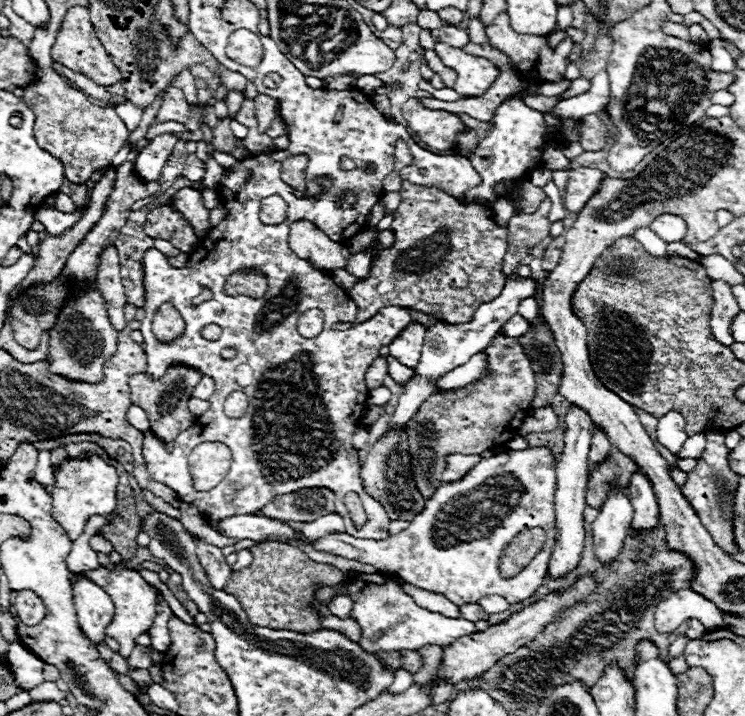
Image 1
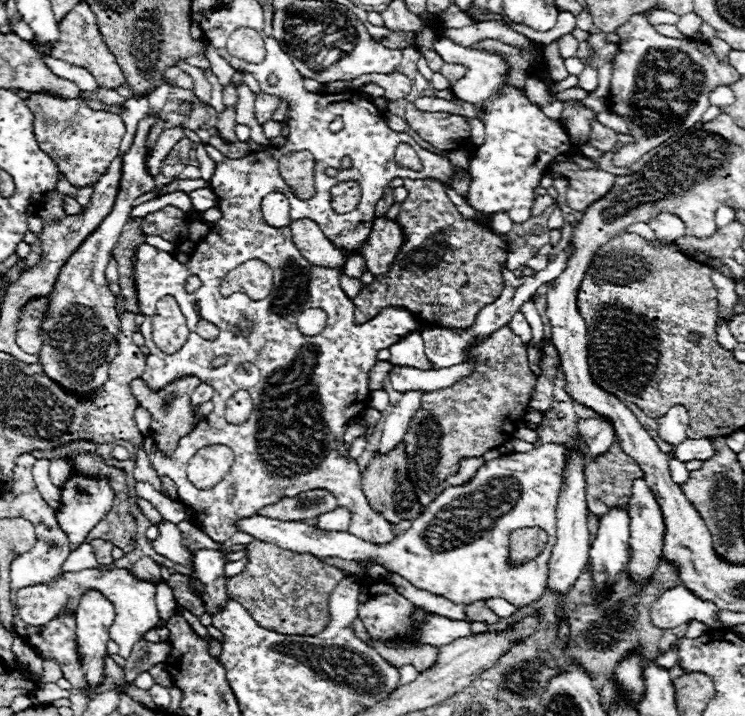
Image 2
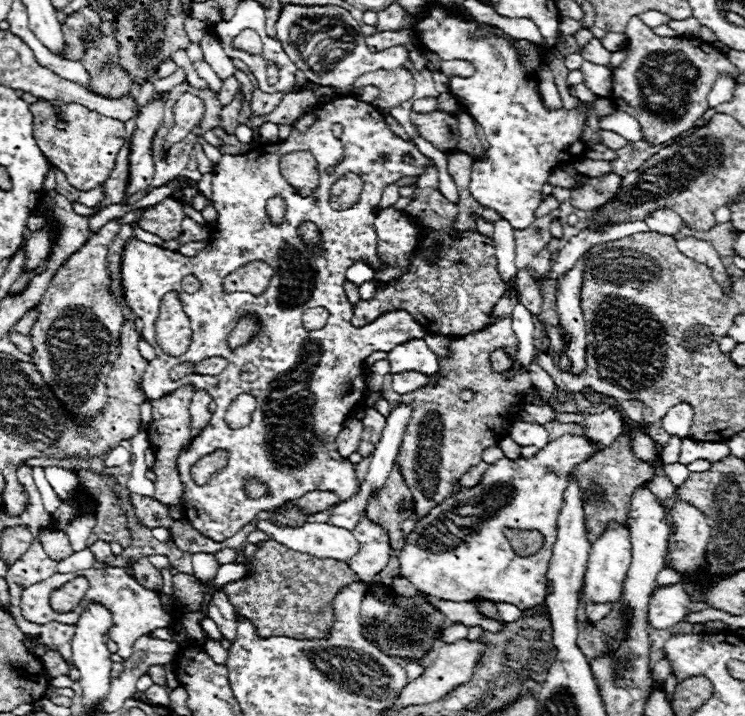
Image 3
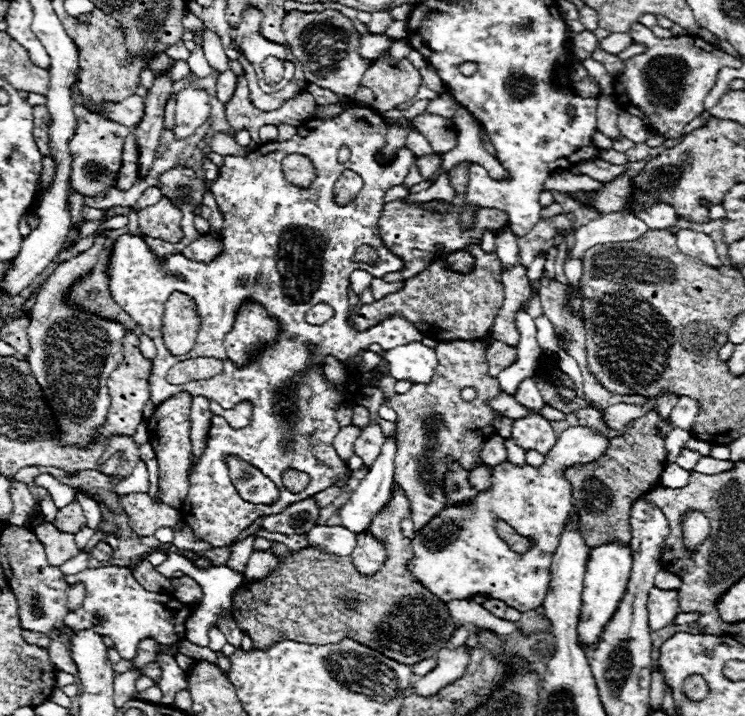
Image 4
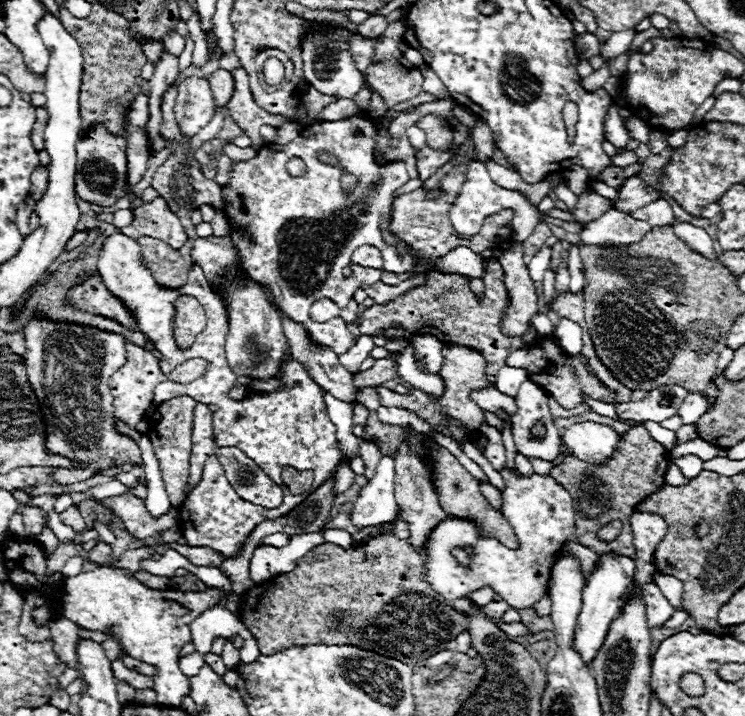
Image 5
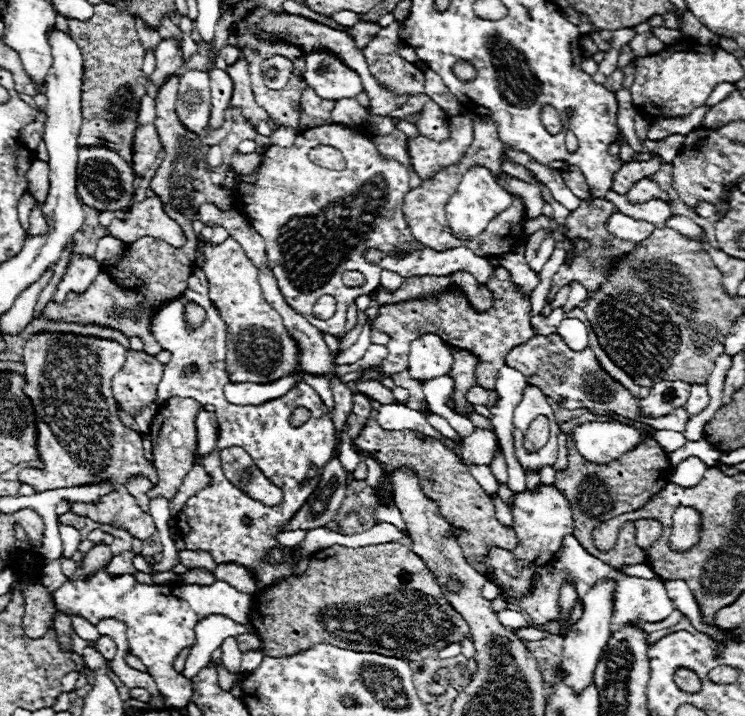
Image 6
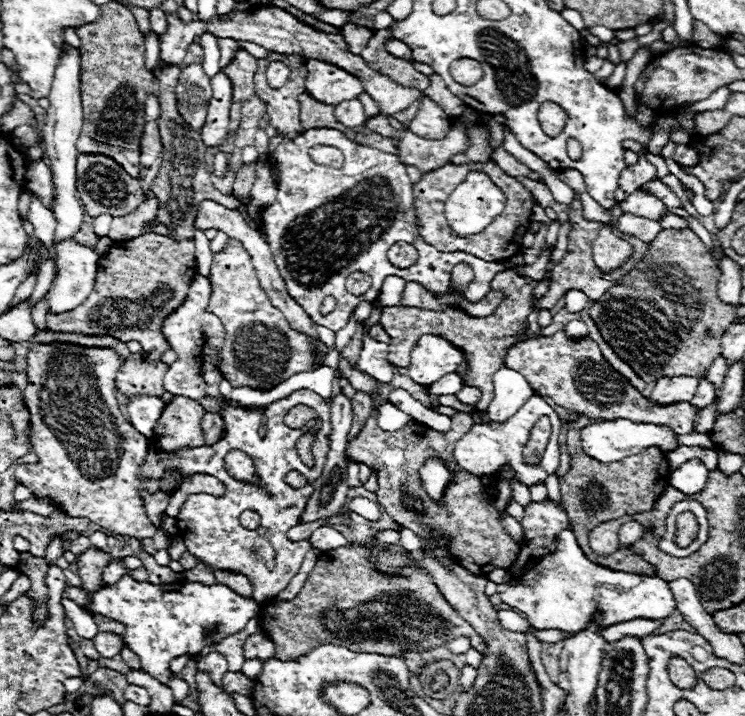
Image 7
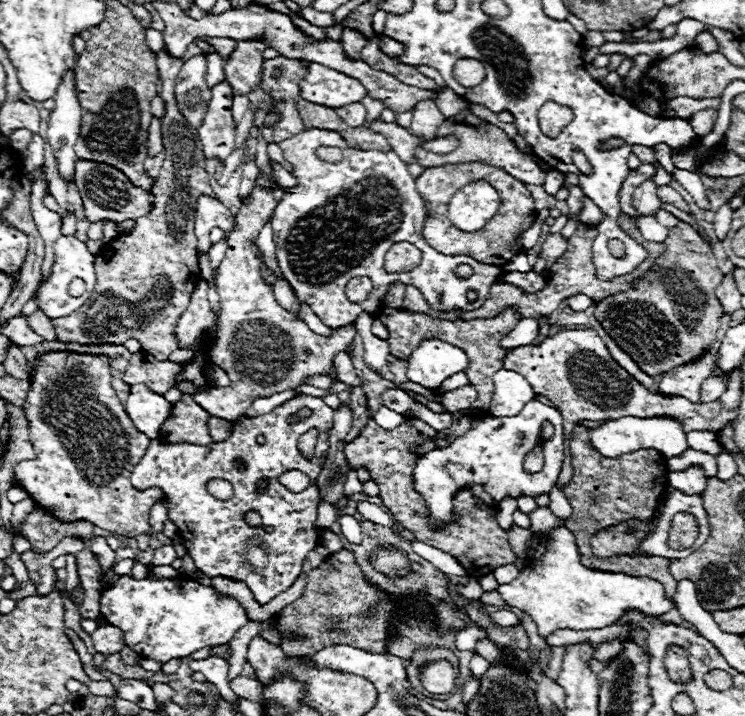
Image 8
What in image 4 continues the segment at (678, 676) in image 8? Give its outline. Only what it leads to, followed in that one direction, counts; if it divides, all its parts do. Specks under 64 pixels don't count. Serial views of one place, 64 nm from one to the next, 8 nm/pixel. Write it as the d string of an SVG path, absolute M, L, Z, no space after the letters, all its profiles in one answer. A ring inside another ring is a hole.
M688 676L686 682L682 684L682 692L690 700L704 700L708 694L708 684L704 682L702 676Z

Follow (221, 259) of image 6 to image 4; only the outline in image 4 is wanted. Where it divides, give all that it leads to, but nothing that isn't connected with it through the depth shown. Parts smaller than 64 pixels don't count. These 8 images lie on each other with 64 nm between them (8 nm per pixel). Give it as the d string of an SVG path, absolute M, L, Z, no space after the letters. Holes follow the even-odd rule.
M216 234L202 236L194 240L190 246L186 246L182 254L186 258L194 258L196 262L210 262L210 258L218 258L218 254L222 254L222 238L218 238ZM244 302L238 308L232 330L226 334L224 346L228 358L236 366L250 364L250 358L258 352L262 342L274 344L278 338L278 320L274 320L266 308L258 302Z

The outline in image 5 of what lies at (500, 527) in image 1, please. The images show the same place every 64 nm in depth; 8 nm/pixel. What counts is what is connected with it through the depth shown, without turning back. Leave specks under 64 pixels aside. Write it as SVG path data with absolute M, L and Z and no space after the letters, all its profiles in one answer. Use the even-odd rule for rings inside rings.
M582 422L568 428L562 440L566 442L568 456L574 454L584 462L606 462L614 454L622 434L606 424ZM504 468L502 478L506 490L502 492L502 514L518 534L518 549L512 550L496 542L494 538L478 540L478 528L472 522L446 518L428 540L428 556L424 558L428 582L444 598L462 598L482 586L492 586L496 594L506 600L512 608L530 608L544 594L552 564L564 542L574 534L574 508L568 490L558 486L558 482L548 476L534 474L532 478L514 476ZM322 530L322 532L326 536L326 540L332 542L332 544L338 544L342 548L350 548L352 546L352 536L348 532L344 532L344 530ZM454 546L472 546L476 550L474 560L470 562L470 572L466 572L450 554Z

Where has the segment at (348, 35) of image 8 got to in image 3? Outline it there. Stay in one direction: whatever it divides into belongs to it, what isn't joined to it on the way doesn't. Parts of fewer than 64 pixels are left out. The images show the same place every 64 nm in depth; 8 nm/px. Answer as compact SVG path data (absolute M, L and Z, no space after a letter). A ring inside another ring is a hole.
M394 2L392 6L388 6L386 10L378 12L378 22L376 22L376 30L396 30L396 28L412 28L414 16L404 14L402 6L398 2Z

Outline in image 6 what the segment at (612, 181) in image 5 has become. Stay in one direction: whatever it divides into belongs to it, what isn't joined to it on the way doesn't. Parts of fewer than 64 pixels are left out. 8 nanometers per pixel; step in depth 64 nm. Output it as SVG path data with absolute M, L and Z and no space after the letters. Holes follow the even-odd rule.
M648 160L648 162L630 162L620 168L620 172L614 176L612 190L616 194L626 194L638 180L650 178L658 172L660 160Z

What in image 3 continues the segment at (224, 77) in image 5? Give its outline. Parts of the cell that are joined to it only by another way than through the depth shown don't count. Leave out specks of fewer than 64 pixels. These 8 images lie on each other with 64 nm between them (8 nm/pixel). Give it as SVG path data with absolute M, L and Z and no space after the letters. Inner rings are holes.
M234 76L222 80L222 88L220 88L220 92L218 92L218 100L220 100L220 104L230 104L232 98L236 96L238 88L240 88L240 84L238 84L238 80L236 80Z

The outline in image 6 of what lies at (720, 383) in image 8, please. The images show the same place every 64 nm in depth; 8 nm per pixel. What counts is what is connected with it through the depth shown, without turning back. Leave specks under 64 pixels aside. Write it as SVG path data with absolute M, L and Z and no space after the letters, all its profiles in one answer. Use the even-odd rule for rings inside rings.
M696 384L696 386L692 388L692 392L690 392L688 402L686 402L684 406L686 406L688 414L694 416L694 414L702 412L702 410L708 406L708 400L710 400L710 396L708 396L708 386L706 386L706 384Z

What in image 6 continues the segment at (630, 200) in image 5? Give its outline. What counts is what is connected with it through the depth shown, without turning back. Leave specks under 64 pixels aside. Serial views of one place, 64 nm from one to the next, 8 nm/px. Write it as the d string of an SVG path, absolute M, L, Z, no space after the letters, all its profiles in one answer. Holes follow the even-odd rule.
M648 178L636 182L634 188L626 194L626 198L632 202L642 202L642 200L652 200L652 198L662 198L664 202L670 202L668 192L664 192L654 180L648 180Z

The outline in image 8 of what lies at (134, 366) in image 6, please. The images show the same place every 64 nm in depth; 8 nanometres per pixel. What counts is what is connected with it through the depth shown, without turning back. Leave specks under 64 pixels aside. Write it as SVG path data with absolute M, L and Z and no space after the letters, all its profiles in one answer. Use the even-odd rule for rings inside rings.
M136 352L136 354L132 354L130 366L124 372L124 380L130 386L132 384L146 384L154 392L164 394L172 388L178 370L182 370L182 364L160 362L160 360L154 362L154 358L148 356L146 352Z

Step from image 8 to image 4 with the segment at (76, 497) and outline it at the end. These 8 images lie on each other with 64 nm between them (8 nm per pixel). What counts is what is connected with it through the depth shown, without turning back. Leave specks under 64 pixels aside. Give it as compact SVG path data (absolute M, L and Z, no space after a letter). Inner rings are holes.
M106 230L90 250L58 264L56 272L48 278L46 286L36 298L36 304L30 310L30 354L26 360L56 418L62 446L88 446L94 440L94 434L104 424L110 408L106 380L122 362L124 328L116 322L100 320L86 312L72 310L62 302L64 290L98 262L98 254L104 248L104 238L108 232L110 230ZM126 494L120 496L118 502L128 516L130 528L138 536L152 536L158 528L174 528L180 522L176 508L154 504L146 494Z

